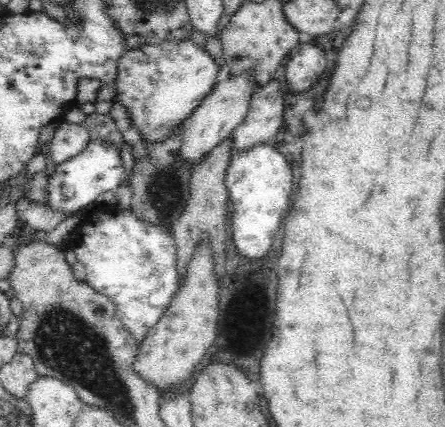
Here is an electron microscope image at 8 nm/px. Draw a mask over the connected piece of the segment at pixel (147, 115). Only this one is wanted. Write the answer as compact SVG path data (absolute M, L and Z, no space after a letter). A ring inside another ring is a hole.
M149 42L130 49L118 60L118 75L114 79L115 98L112 103L126 110L131 126L134 126L145 143L163 141L173 129L183 126L191 113L211 92L217 78L217 64L203 54L193 42Z

